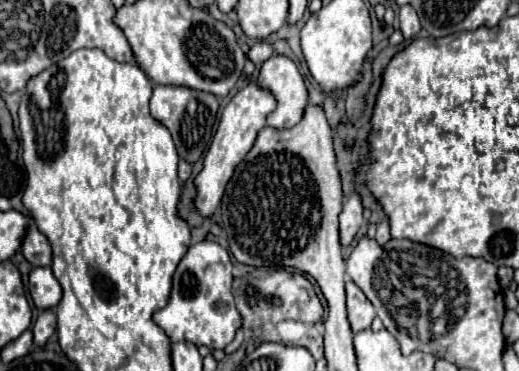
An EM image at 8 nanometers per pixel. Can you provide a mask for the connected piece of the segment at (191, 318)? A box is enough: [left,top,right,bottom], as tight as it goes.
[153,240,243,350]

